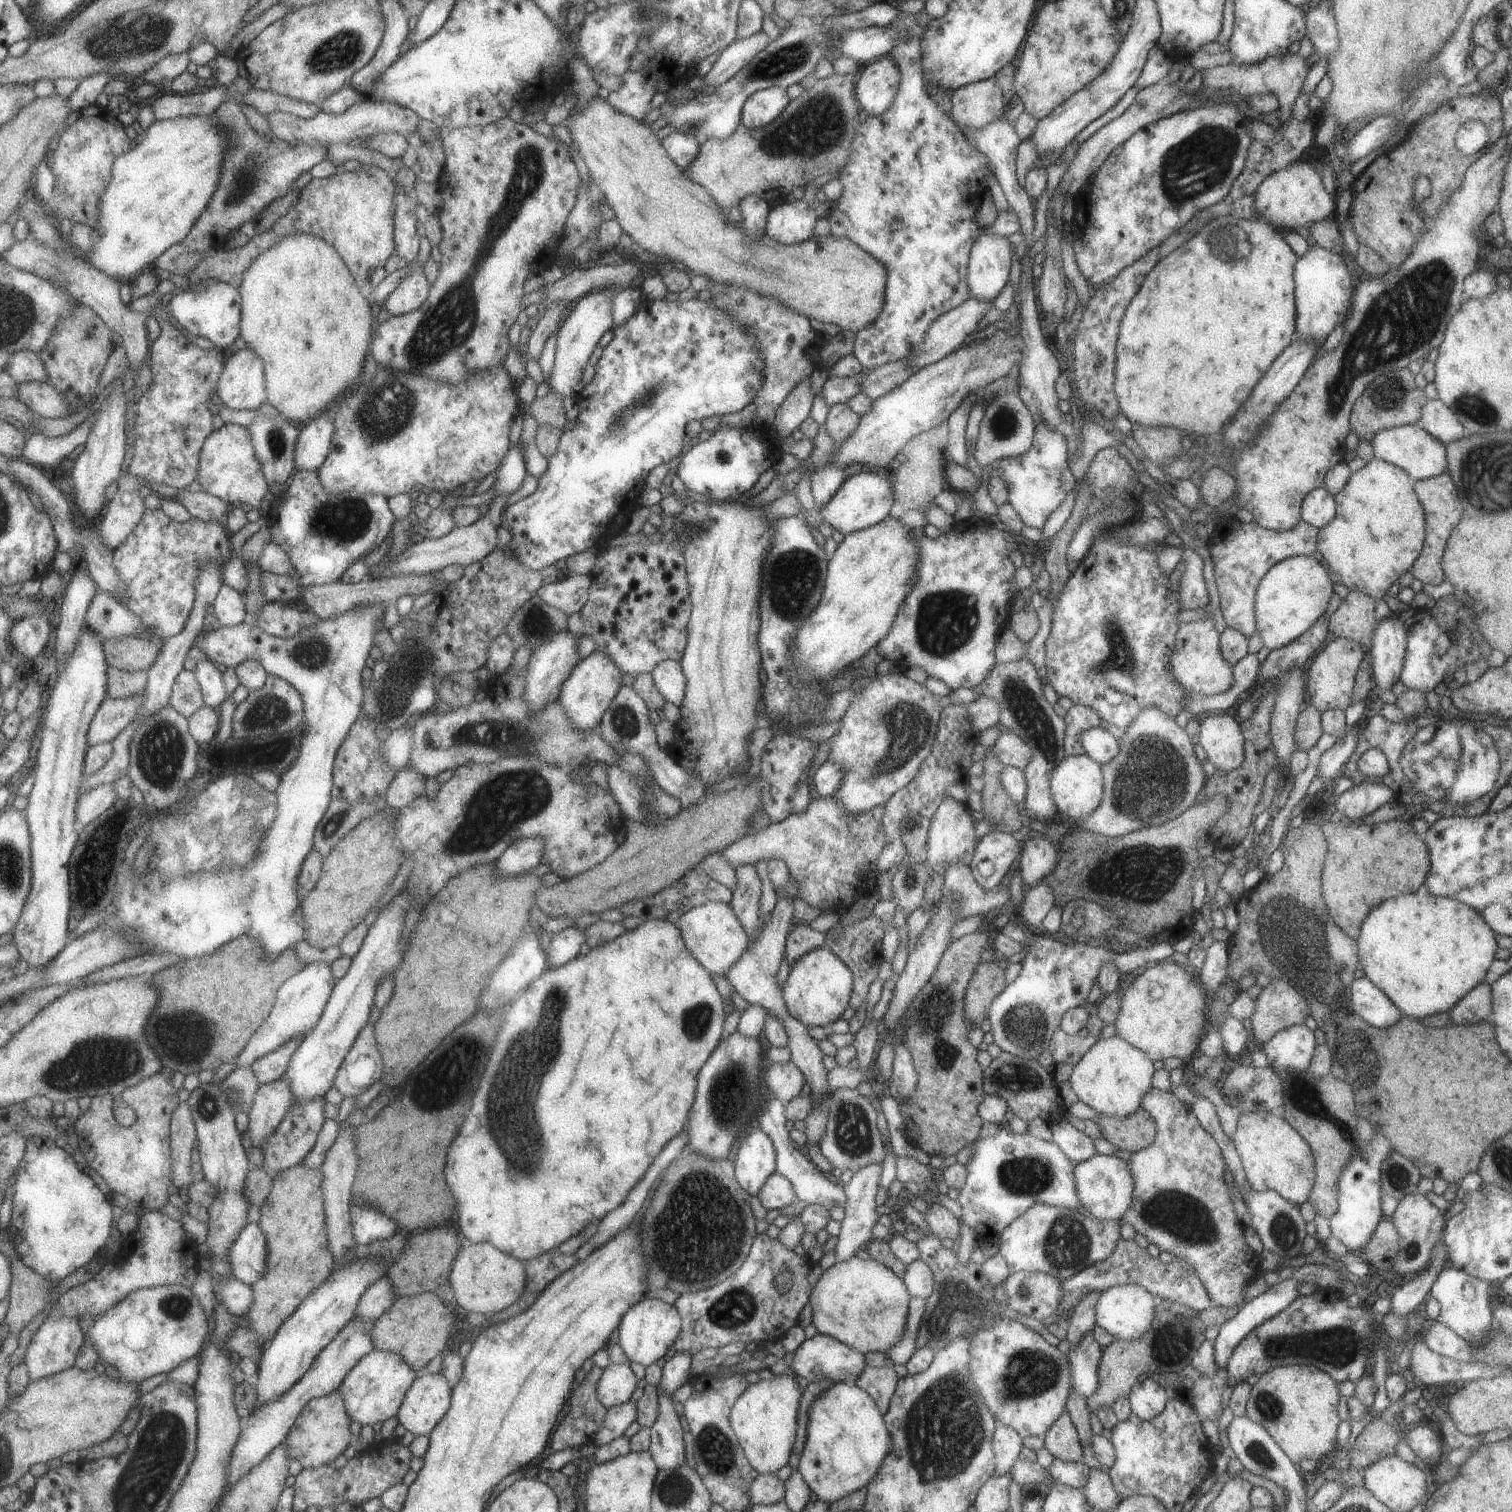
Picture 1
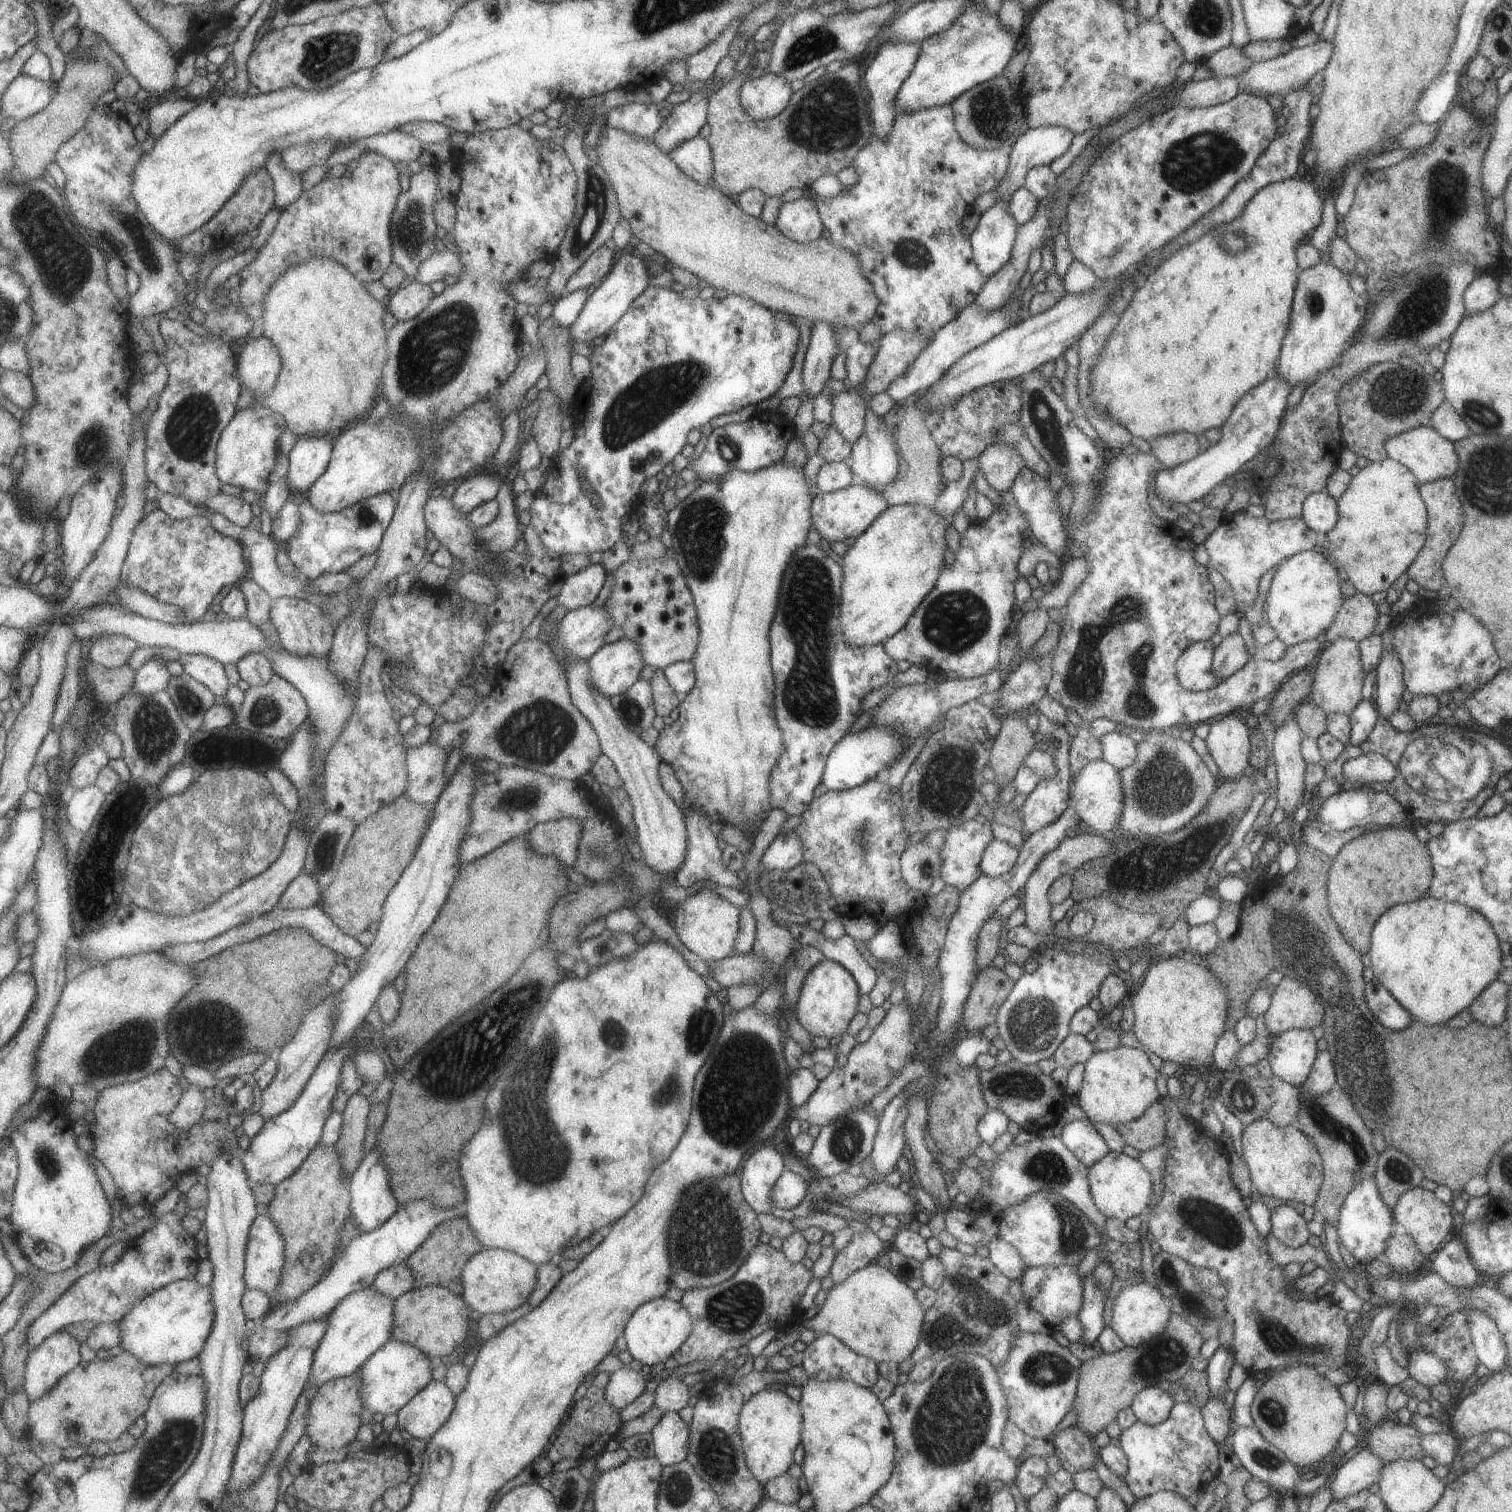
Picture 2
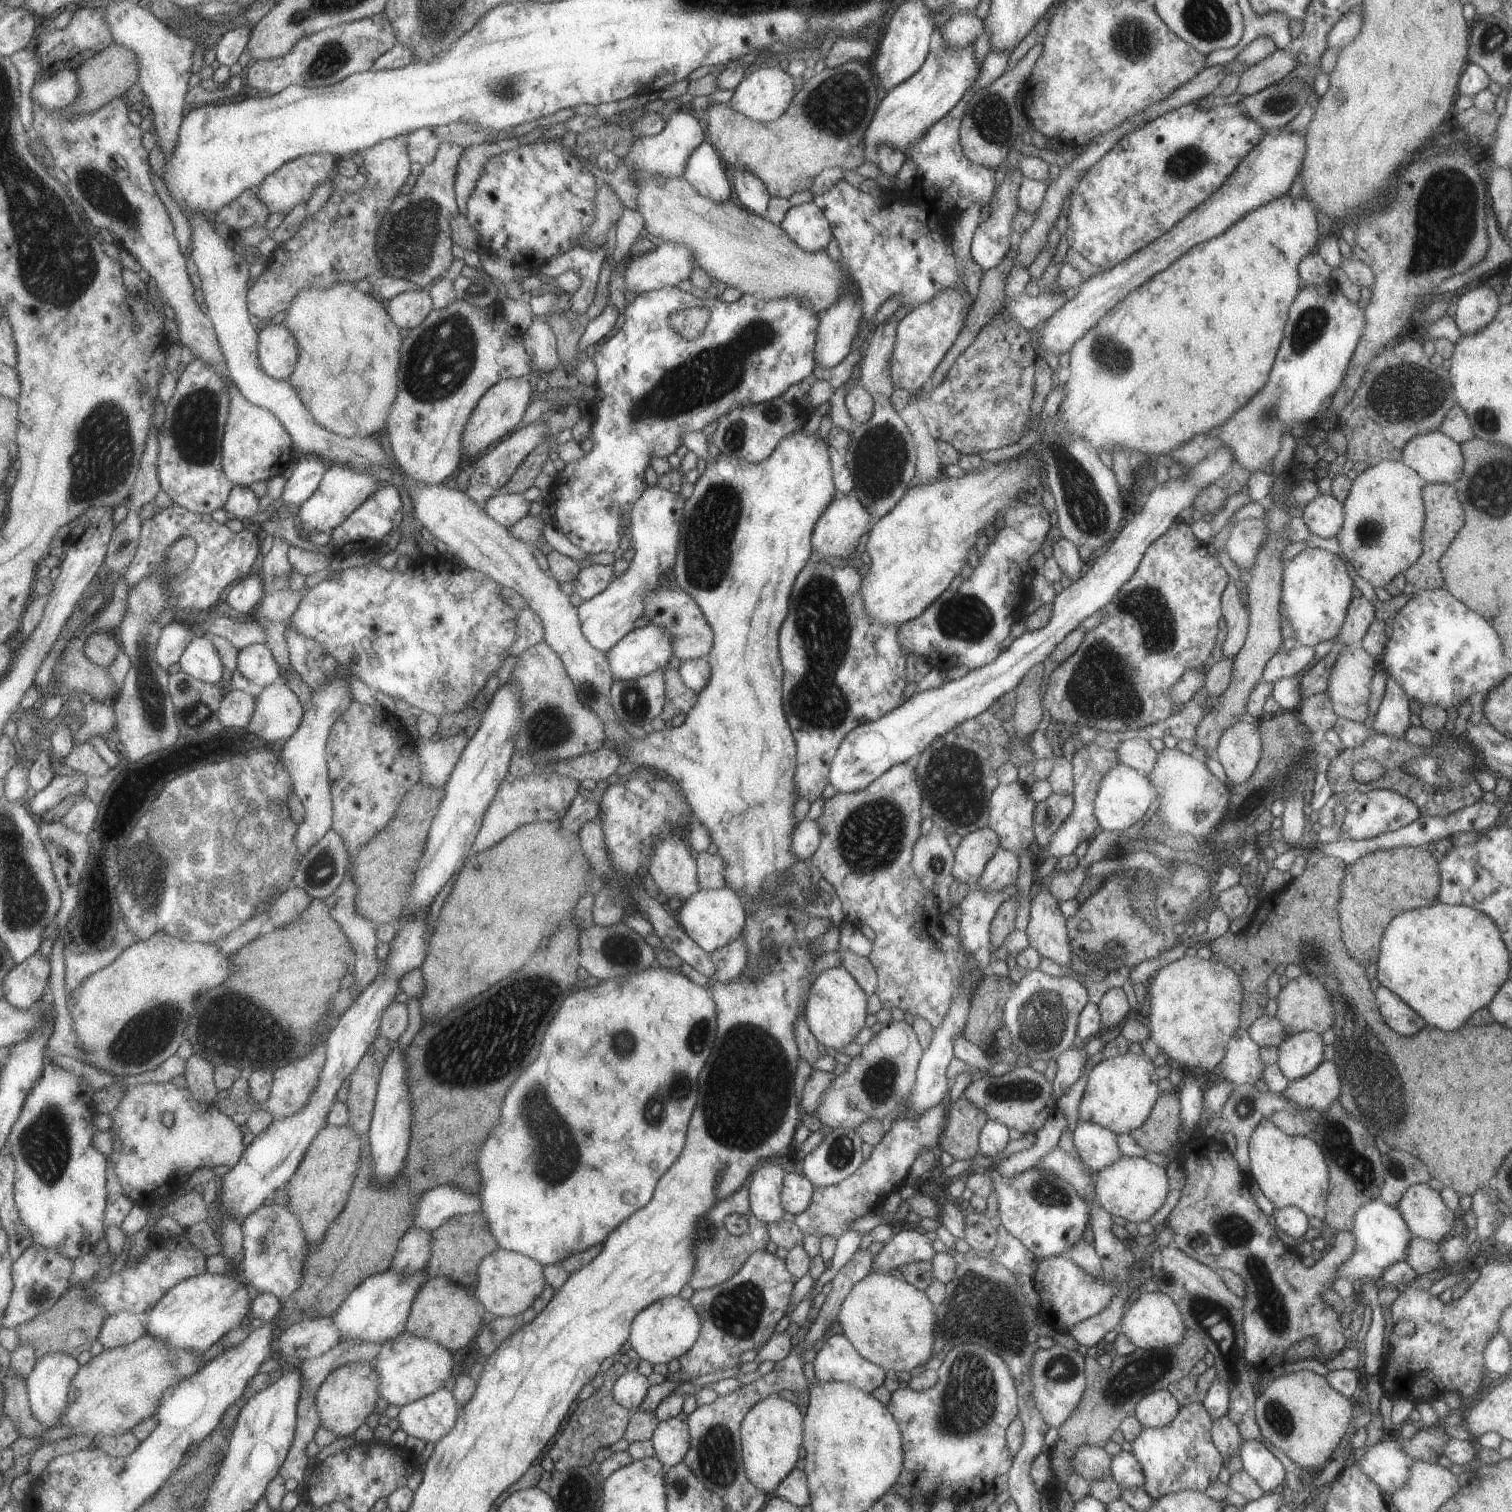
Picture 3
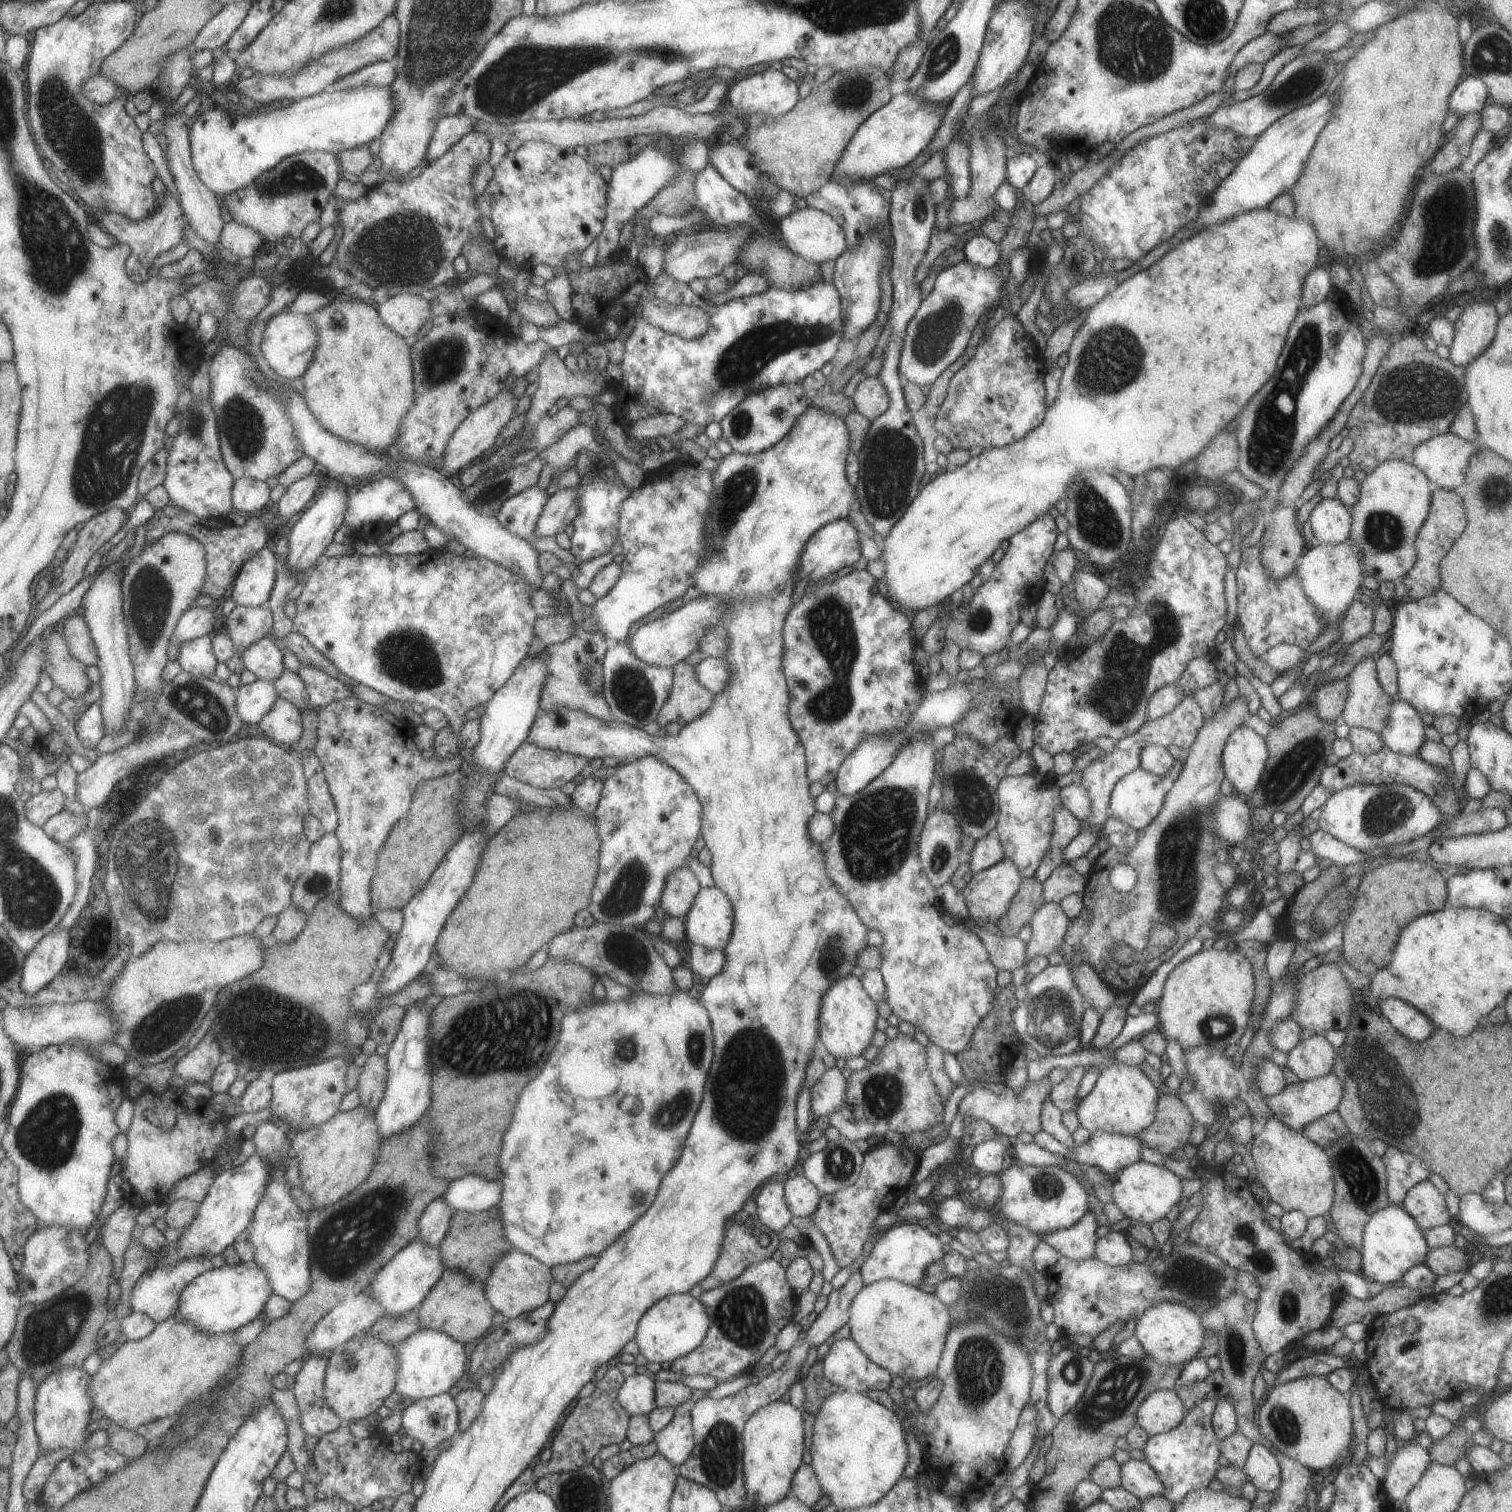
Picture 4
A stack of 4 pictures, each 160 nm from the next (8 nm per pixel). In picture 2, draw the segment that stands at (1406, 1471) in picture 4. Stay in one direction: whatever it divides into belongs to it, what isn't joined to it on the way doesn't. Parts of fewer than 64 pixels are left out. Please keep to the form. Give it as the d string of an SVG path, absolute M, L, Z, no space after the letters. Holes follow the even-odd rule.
M1367 1447L1357 1448L1343 1458L1333 1475L1333 1482L1329 1486L1333 1499L1355 1494L1378 1482L1383 1466L1384 1463Z

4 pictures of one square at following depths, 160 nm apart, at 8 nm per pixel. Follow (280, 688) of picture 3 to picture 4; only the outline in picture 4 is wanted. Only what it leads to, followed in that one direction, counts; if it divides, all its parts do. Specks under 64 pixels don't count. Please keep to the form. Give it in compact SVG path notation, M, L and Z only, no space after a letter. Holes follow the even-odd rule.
M280 696L260 722L259 728L275 742L288 747L294 746L303 736L302 710L295 703Z

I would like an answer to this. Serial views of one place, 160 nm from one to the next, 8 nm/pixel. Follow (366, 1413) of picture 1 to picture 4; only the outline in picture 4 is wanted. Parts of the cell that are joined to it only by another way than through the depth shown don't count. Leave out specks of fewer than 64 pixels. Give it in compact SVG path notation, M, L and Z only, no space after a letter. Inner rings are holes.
M423 1328L395 1346L400 1358L395 1392L401 1395L406 1403L448 1393L465 1374L469 1374L467 1348L445 1331Z

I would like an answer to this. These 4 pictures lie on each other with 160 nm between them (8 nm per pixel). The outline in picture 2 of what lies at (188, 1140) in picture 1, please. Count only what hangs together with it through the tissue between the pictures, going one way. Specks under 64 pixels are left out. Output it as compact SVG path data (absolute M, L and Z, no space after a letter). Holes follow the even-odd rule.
M190 1085L184 1091L178 1107L169 1114L169 1122L180 1129L188 1130L191 1126L203 1122L203 1114L207 1107L203 1089L197 1085Z

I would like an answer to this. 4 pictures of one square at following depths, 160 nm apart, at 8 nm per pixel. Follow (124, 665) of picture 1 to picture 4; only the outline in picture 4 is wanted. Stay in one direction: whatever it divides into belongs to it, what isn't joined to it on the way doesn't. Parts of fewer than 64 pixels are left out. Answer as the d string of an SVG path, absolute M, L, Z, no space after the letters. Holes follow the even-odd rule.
M81 611L68 615L64 623L63 634L68 640L71 654L87 666L99 662L98 648L93 640L89 625Z

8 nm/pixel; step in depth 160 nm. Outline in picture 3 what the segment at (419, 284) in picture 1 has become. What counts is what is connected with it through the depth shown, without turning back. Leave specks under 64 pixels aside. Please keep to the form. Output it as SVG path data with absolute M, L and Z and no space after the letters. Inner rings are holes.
M427 288L399 294L390 301L388 311L395 324L400 328L415 329L434 310L434 299Z

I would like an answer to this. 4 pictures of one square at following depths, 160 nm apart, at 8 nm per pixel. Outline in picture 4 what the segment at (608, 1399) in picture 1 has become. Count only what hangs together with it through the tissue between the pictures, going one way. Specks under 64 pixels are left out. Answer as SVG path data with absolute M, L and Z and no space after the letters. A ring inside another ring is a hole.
M648 1374L627 1377L618 1390L619 1404L630 1416L647 1415L655 1406L654 1380Z

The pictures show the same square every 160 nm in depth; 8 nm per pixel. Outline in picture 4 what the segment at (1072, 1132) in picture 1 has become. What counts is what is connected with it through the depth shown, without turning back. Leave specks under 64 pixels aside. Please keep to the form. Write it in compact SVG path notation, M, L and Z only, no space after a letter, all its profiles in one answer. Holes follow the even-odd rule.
M1097 1131L1089 1135L1085 1144L1069 1148L1065 1154L1068 1159L1085 1166L1097 1166L1107 1176L1113 1176L1126 1166L1141 1161L1143 1145L1136 1136Z

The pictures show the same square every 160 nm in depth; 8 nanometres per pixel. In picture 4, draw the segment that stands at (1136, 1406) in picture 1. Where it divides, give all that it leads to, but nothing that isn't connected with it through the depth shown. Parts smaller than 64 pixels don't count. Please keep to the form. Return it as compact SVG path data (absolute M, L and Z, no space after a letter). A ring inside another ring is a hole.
M1174 1389L1149 1393L1136 1410L1136 1424L1151 1436L1167 1432L1181 1422L1187 1409Z

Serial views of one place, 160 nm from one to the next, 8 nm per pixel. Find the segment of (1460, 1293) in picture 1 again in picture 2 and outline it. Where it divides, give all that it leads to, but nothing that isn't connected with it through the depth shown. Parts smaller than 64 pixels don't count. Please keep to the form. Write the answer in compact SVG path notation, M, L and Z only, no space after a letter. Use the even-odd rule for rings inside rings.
M1451 1237L1430 1258L1431 1268L1445 1282L1464 1289L1483 1281L1470 1261L1461 1237ZM1469 1308L1461 1311L1468 1316L1470 1339L1477 1360L1492 1373L1503 1370L1507 1351L1497 1325L1481 1311Z

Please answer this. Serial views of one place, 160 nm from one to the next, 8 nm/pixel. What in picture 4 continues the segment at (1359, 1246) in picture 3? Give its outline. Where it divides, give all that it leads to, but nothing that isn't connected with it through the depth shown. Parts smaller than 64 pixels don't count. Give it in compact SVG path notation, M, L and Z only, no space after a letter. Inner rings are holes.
M1390 1204L1384 1209L1375 1211L1375 1214L1372 1214L1364 1224L1362 1245L1359 1250L1359 1272L1368 1281L1375 1281L1379 1284L1399 1282L1403 1274L1412 1266L1424 1264L1429 1249L1420 1228L1411 1215L1407 1214L1401 1204Z

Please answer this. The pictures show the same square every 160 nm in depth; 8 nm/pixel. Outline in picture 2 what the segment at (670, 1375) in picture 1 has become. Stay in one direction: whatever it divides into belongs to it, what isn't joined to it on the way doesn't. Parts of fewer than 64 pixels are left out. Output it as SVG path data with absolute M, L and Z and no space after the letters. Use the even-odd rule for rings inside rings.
M671 1375L658 1382L654 1390L654 1405L662 1412L676 1412L689 1400L687 1388L681 1377Z

